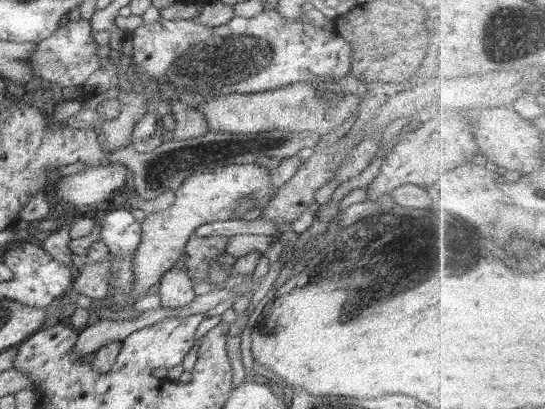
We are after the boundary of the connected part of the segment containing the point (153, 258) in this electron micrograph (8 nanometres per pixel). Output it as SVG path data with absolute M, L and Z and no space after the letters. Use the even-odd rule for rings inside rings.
M255 162L232 164L198 172L185 179L175 191L169 210L146 216L141 222L142 241L132 259L134 284L128 302L134 303L145 297L161 276L176 266L177 259L184 255L185 247L197 227L213 221L235 220L251 209L265 208L276 195L269 171Z

